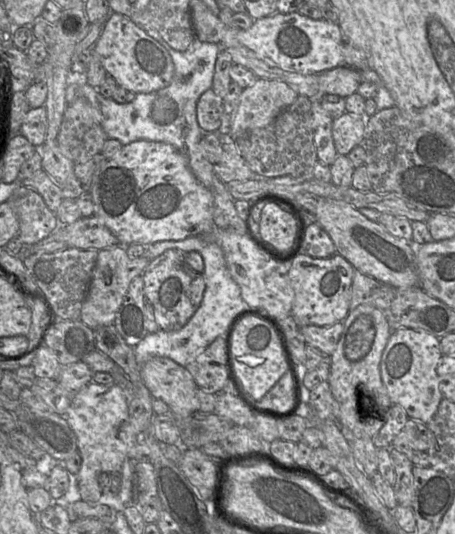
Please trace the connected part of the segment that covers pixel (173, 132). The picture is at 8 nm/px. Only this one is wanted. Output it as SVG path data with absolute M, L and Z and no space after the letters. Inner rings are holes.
M149 24L138 26L169 52L175 70L172 82L155 92L138 93L135 99L129 103L117 103L112 98L105 98L97 88L87 83L78 85L78 96L83 96L96 110L99 115L99 123L108 138L116 139L122 145L137 140L165 142L181 151L186 156L196 178L212 193L214 226L244 234L245 223L235 209L235 199L226 184L215 174L211 163L206 158L206 152L201 146L201 138L206 132L200 128L196 115L198 99L205 91L212 88L215 62L218 54L224 48L218 44L201 42L195 38L187 50L177 51L169 47L159 32Z

